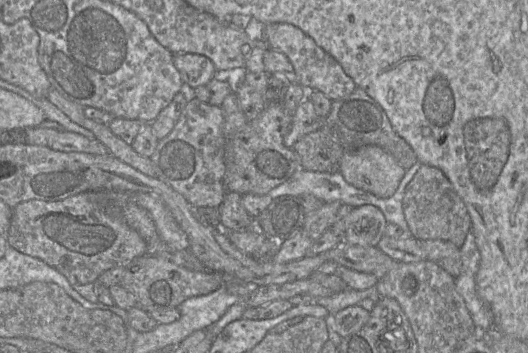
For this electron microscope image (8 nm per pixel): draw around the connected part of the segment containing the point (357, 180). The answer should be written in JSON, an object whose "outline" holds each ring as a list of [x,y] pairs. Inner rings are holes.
{"outline":[[[378,146],[345,150],[339,172],[350,185],[379,198],[389,198],[397,190],[406,170]]]}

